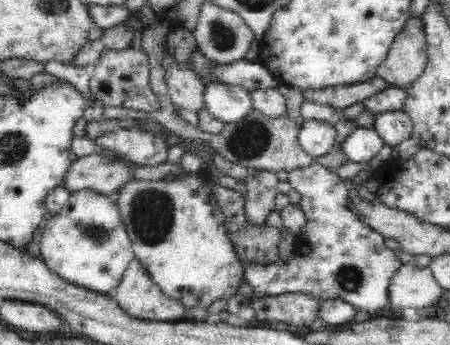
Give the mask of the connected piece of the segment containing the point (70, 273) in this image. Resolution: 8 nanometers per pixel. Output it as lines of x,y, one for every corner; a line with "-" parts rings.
82,188
52,215
42,230
40,257
51,272
68,283
113,295
130,262
135,258
126,228
113,196

